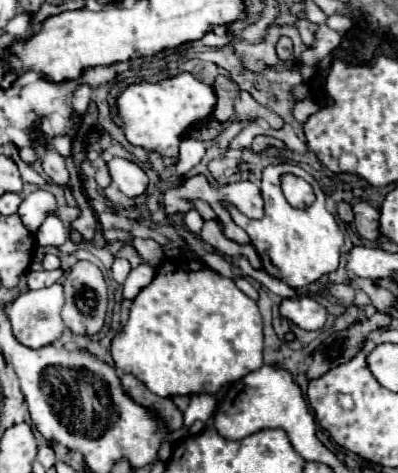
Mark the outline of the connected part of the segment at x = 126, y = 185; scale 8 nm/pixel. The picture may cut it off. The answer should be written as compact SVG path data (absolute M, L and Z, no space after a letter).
M112 158L108 162L108 170L110 170L112 180L120 188L120 192L124 192L126 196L144 194L146 184L148 184L148 176L144 174L144 170L138 164L134 164L126 158Z

